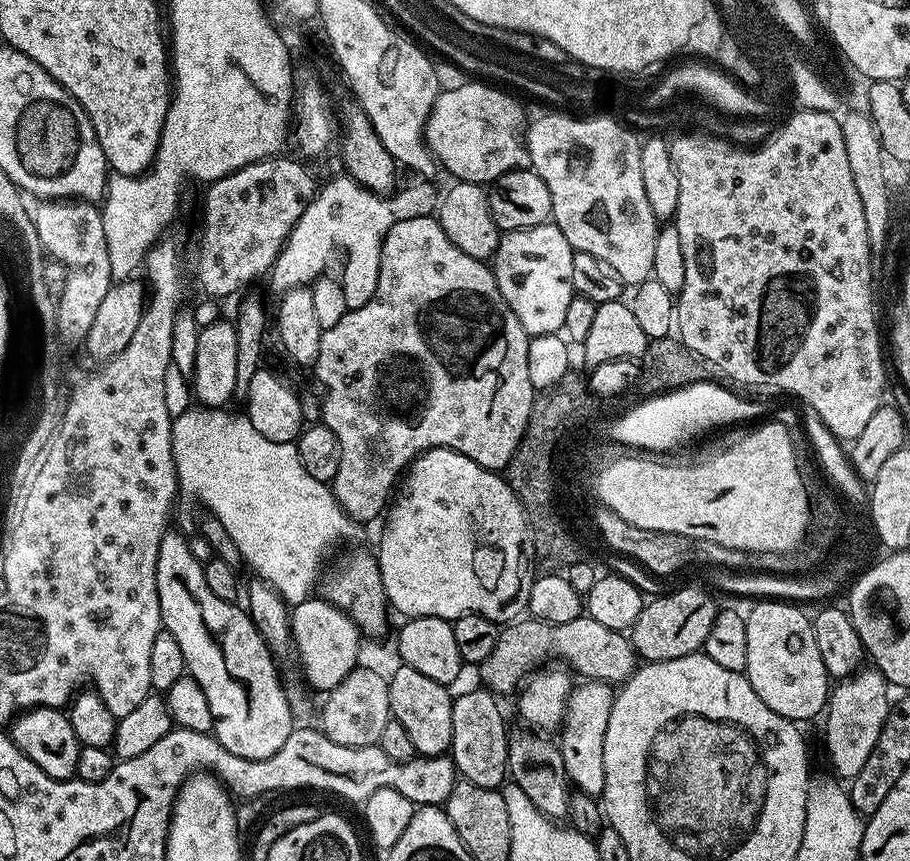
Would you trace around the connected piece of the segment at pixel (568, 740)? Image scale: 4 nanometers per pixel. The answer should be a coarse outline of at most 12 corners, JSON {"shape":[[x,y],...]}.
{"shape":[[613,685],[573,687],[558,747],[579,791],[603,797]]}

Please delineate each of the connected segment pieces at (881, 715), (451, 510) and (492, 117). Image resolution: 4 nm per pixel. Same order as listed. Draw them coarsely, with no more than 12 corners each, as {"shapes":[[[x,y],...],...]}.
{"shapes":[[[875,666],[831,689],[824,744],[841,781],[866,766],[890,707]],[[449,448],[408,465],[383,520],[401,617],[512,622],[530,521]],[[488,84],[440,91],[424,140],[456,182],[528,164],[524,108]]]}

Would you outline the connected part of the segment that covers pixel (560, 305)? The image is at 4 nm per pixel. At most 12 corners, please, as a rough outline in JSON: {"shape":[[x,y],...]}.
{"shape":[[551,222],[505,232],[502,298],[529,337],[559,333],[574,258]]}

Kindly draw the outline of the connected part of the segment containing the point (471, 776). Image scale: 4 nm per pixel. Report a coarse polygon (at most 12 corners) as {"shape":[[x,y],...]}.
{"shape":[[483,686],[452,701],[450,755],[474,786],[508,776],[500,704]]}

